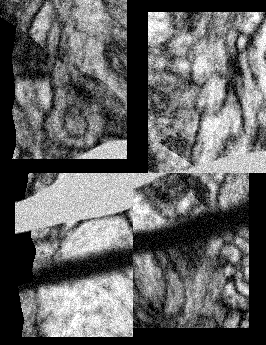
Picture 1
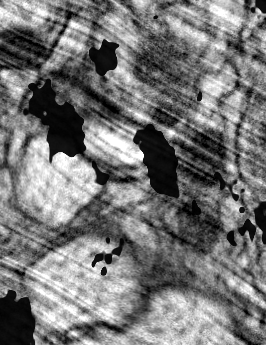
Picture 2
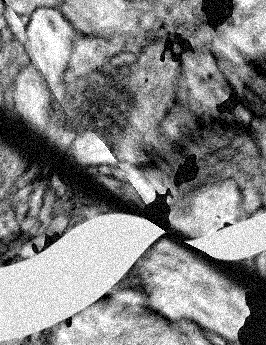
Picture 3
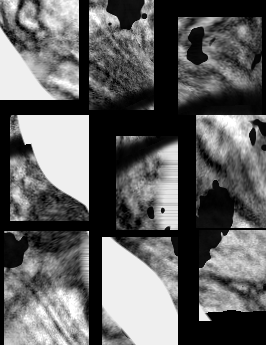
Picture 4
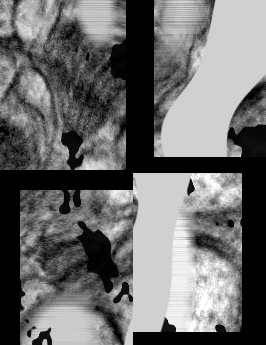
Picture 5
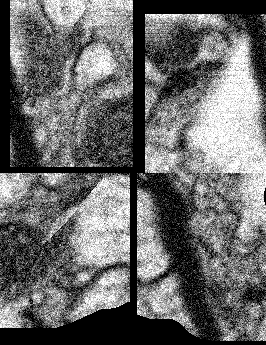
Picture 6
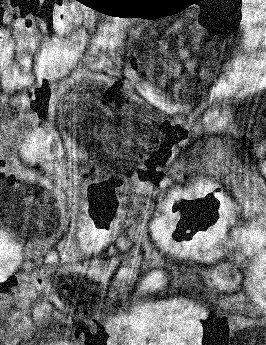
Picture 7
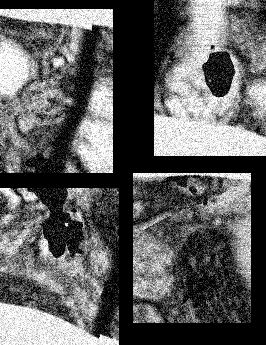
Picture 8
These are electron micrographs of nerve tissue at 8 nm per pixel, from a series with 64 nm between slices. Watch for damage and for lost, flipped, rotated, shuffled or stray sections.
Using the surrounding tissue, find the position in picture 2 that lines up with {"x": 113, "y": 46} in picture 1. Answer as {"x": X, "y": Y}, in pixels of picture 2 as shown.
{"x": 143, "y": 59}

